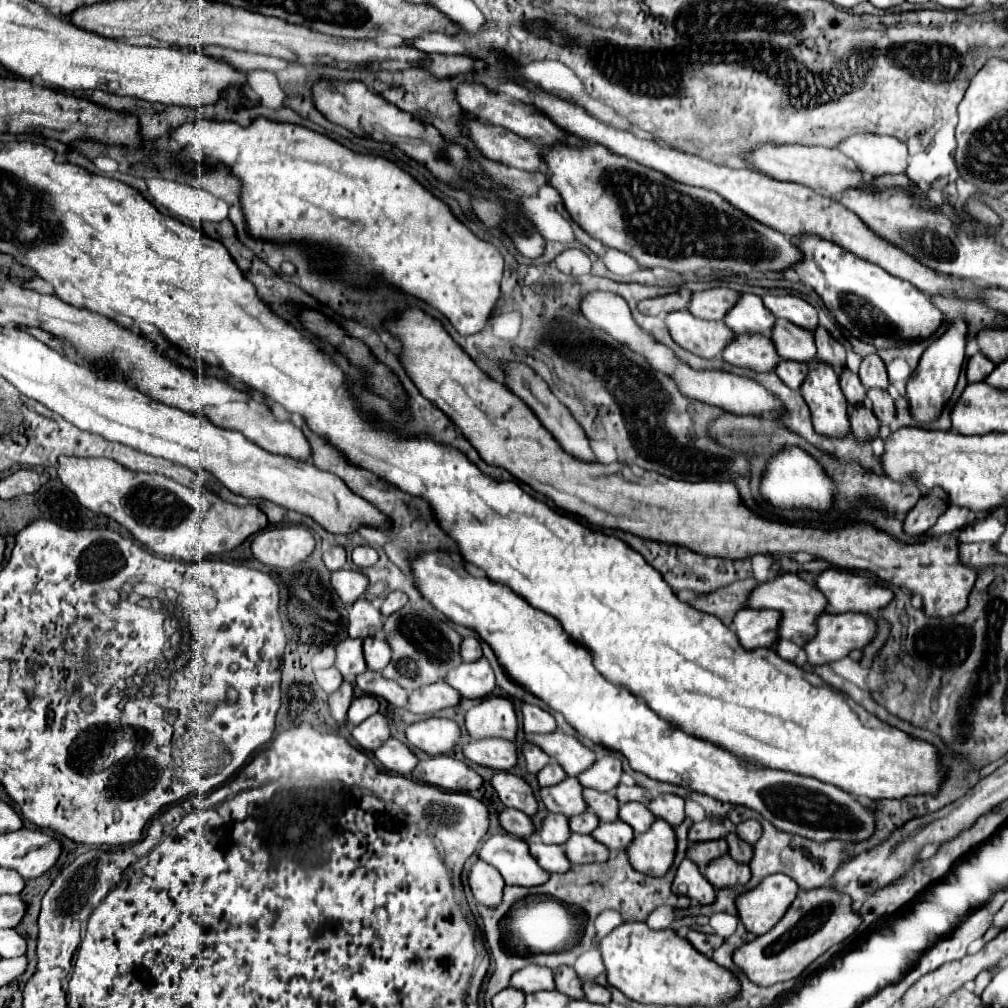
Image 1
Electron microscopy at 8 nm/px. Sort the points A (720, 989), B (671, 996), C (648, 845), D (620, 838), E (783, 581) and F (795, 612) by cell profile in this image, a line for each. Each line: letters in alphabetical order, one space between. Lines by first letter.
A B
C
D
E F

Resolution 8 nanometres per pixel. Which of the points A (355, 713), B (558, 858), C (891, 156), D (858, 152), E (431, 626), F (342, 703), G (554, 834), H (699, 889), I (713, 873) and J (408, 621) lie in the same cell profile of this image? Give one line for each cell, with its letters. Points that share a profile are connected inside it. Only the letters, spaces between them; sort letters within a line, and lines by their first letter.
A
B
C D
E J
F
G
H
I

